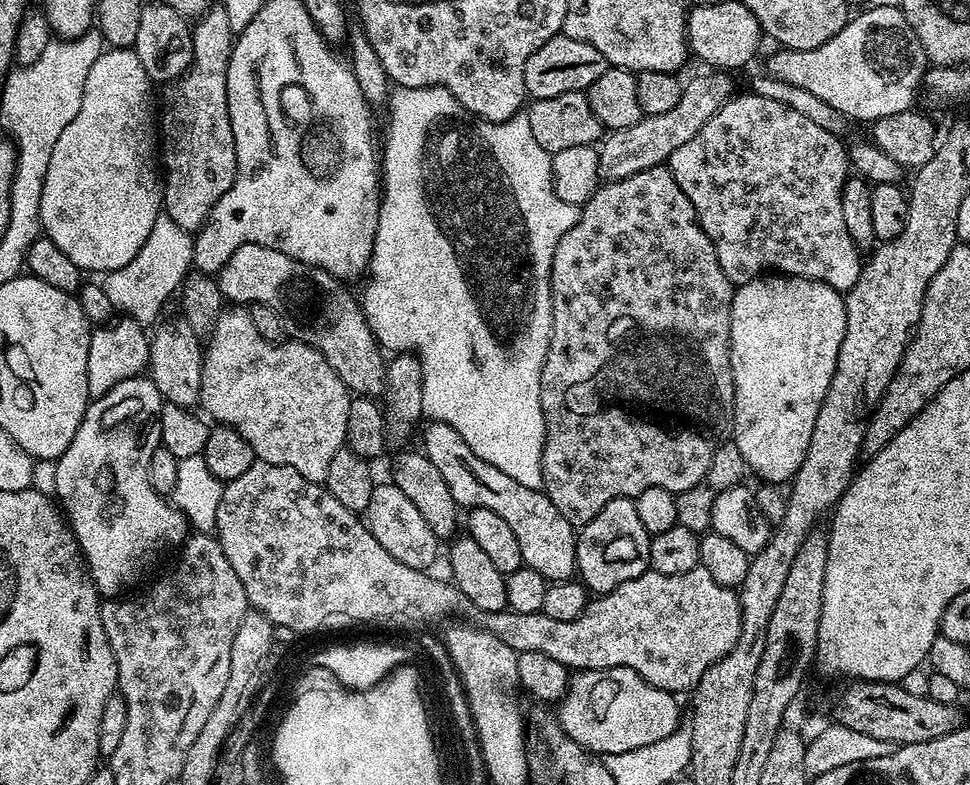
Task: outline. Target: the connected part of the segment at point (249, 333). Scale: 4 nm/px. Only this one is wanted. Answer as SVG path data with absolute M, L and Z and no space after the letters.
M228 306L221 311L203 349L202 384L199 407L204 407L216 419L215 423L238 430L254 450L257 460L265 460L278 466L290 466L315 484L323 484L330 461L340 448L345 447L346 418L350 414L352 396L348 387L334 374L330 362L322 358L308 344L291 338L283 342L267 340L254 330L248 308Z

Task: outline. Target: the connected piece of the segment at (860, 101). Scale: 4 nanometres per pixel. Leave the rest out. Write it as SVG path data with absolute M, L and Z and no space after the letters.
M880 4L877 8L868 8L865 12L860 12L849 19L846 26L842 26L842 30L838 30L838 34L834 34L834 38L830 38L826 42L822 42L822 46L817 48L780 48L776 50L776 53L768 60L768 68L766 68L767 75L772 76L774 79L780 79L782 82L788 82L790 86L802 87L803 90L808 90L815 97L820 98L827 105L832 106L835 110L838 110L849 121L852 120L868 120L867 122L875 122L886 118L890 114L902 114L909 111L913 107L912 104L916 100L916 91L921 91L924 82L924 69L929 67L930 61L925 56L922 46L918 42L918 38L914 34L914 30L910 26L910 22L906 22L903 12L899 7L893 6L892 8L888 4Z

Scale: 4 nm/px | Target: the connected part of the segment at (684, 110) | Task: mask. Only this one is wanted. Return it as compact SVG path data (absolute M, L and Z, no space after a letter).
M712 70L707 74L709 76L696 76L692 81L687 81L682 90L682 98L678 98L678 102L671 110L666 110L666 114L644 116L634 126L609 131L603 137L598 148L601 181L630 178L630 174L661 167L672 157L672 152L678 150L678 146L690 142L690 138L698 134L700 127L734 95L732 80L728 77L731 75L720 70Z

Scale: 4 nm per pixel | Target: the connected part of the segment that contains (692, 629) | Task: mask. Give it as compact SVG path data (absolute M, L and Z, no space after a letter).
M702 567L686 570L686 574L658 574L649 570L638 578L630 578L630 582L622 582L622 586L597 595L574 622L558 622L545 612L518 614L505 610L485 612L482 616L482 627L502 638L502 642L517 654L550 654L550 658L562 662L569 670L629 668L655 688L673 694L681 694L687 688L688 691L695 689L708 667L717 664L732 649L734 642L738 642L741 626L742 610L737 589L714 582L710 570Z

